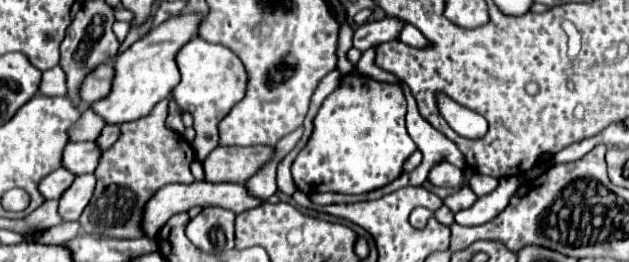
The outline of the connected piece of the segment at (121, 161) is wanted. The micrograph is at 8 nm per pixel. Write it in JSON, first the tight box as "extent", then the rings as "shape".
{"extent":[79,99,195,239],"shape":[[[167,99],[159,101],[143,119],[123,123],[119,141],[103,153],[95,171],[95,193],[79,217],[79,225],[87,235],[135,239],[135,235],[143,235],[143,209],[155,191],[169,183],[195,181],[189,171],[189,165],[195,161],[195,151],[183,135],[165,127],[167,103]]]}

